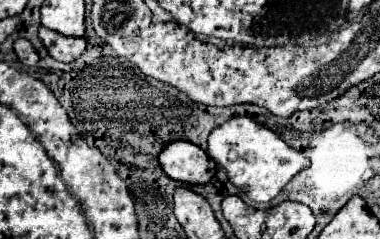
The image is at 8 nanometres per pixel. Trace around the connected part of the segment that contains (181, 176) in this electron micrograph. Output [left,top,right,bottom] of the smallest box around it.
[158,139,216,183]

